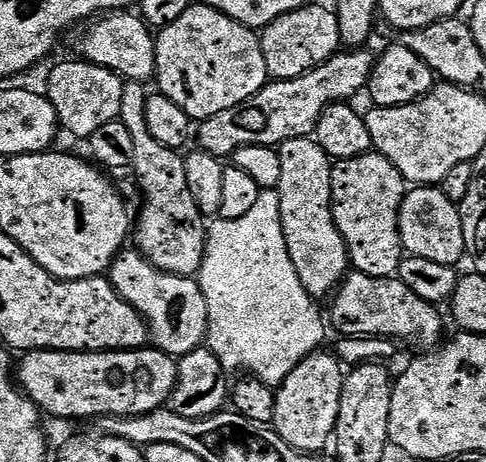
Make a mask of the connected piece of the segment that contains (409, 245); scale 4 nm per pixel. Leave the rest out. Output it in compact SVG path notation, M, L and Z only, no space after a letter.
M415 185L408 190L399 210L399 232L407 255L425 257L425 261L438 261L450 267L464 262L467 246L459 204L449 201L438 186Z

